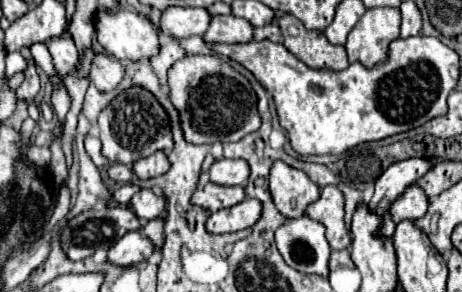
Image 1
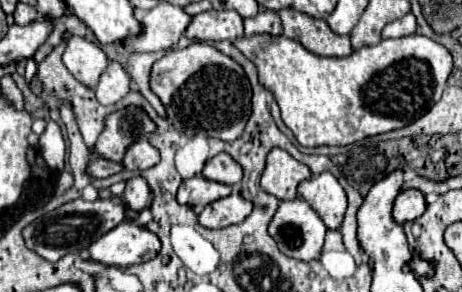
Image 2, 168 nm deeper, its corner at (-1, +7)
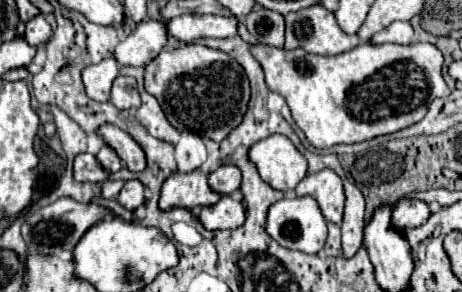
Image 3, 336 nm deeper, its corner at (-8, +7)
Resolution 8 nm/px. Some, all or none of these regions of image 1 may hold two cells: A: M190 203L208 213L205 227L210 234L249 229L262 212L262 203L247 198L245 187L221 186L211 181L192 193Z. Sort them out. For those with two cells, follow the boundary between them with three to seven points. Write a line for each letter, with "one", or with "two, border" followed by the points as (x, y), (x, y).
A: two, border (246, 198), (230, 207), (223, 207), (208, 214)

